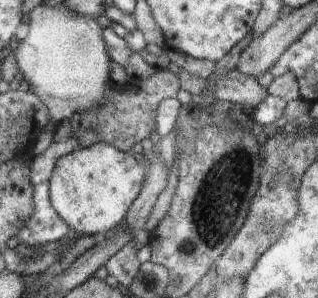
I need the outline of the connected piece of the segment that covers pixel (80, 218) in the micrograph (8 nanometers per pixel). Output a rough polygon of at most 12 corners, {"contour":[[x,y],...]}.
{"contour":[[111,143],[80,147],[51,176],[56,213],[105,237],[143,189],[137,165]]}

